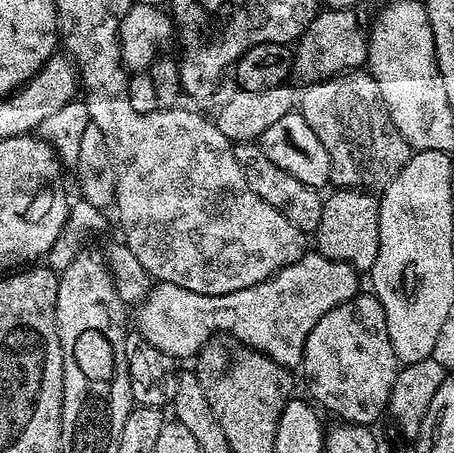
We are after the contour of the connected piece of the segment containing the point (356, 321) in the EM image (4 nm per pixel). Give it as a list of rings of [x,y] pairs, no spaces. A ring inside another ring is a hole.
[[[358,294],[350,302],[334,306],[334,310],[327,312],[318,322],[318,326],[310,330],[304,347],[302,369],[304,368],[304,376],[308,379],[308,388],[312,391],[311,399],[325,413],[333,412],[337,416],[335,419],[345,424],[372,426],[380,415],[385,415],[398,371],[398,361],[394,346],[390,346],[390,334],[386,330],[386,314],[382,306],[375,295],[364,295]]]

